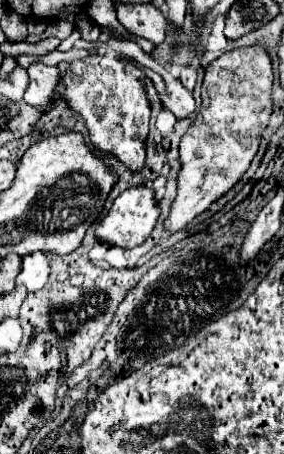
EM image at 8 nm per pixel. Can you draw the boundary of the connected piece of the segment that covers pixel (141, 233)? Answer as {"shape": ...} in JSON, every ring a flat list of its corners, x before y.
{"shape":[[133,187,133,189,127,189,123,191,115,201,113,201,113,207,111,211,107,213,107,217,99,223,99,227,95,229,95,235,101,243,107,243,107,245,117,245,117,247,123,247,123,249,131,249,131,247,137,247,141,245,149,233,153,231,155,227,155,221,159,217,159,207,155,205,155,193,149,189,149,187]]}

